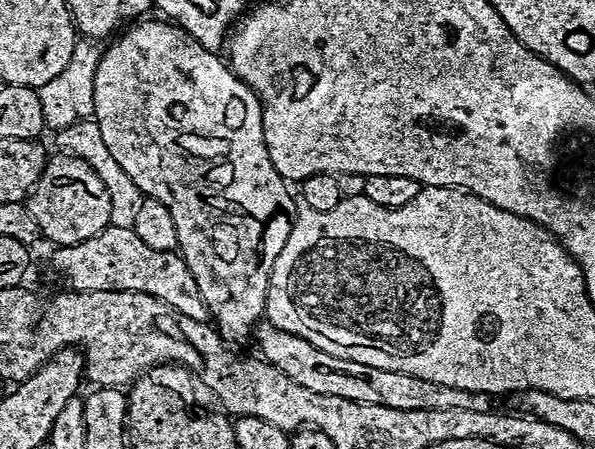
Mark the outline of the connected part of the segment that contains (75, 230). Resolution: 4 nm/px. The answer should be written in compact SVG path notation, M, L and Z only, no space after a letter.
M62 152L48 158L46 168L28 195L25 206L38 225L40 236L54 246L83 243L111 225L112 199L103 181L85 160Z

